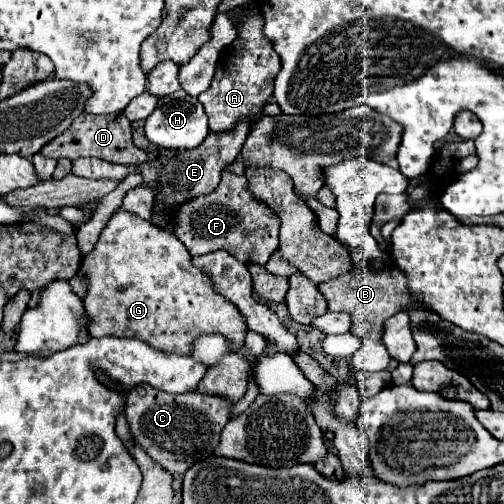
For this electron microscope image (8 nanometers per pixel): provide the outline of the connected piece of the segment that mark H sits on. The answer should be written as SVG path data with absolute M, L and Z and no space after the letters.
M178 90L172 96L166 96L160 100L156 110L146 118L146 138L164 150L190 150L202 144L202 140L208 136L208 118L198 102L198 98L188 96L184 90Z

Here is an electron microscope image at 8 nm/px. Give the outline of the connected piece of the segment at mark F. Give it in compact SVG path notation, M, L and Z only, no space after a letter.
M222 172L220 186L206 196L178 208L174 234L188 248L192 256L202 256L216 250L226 250L244 264L266 264L272 252L278 248L280 218L270 206L256 200L248 190L246 176L234 172Z

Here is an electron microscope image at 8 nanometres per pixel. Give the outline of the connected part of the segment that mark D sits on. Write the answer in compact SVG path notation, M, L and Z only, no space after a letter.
M116 112L116 116L88 116L88 114L80 114L72 126L62 132L60 136L56 136L52 142L48 142L40 154L48 156L48 158L68 158L68 160L76 160L76 158L100 158L106 162L114 162L114 164L144 164L150 160L158 158L158 152L144 152L140 148L134 146L132 142L132 128L130 128L130 120L122 114Z

